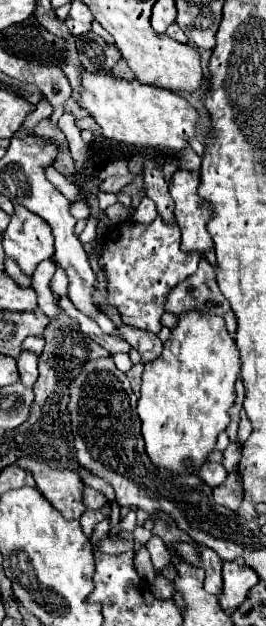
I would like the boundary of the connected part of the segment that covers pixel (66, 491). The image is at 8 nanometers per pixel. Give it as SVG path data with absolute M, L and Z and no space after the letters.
M19 459L17 461L23 469L29 469L35 477L37 489L43 493L51 505L63 513L65 519L73 521L79 519L87 507L83 505L83 483L75 471L53 471L45 463L39 463L35 459Z

